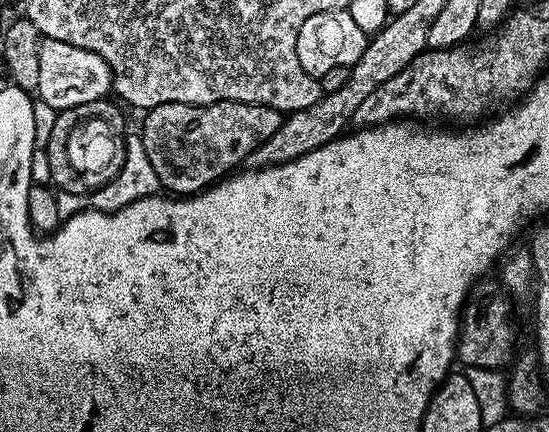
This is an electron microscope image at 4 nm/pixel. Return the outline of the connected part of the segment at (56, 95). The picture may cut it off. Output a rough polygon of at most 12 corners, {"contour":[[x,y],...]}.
{"contour":[[42,40],[39,96],[53,111],[110,96],[99,55]]}

